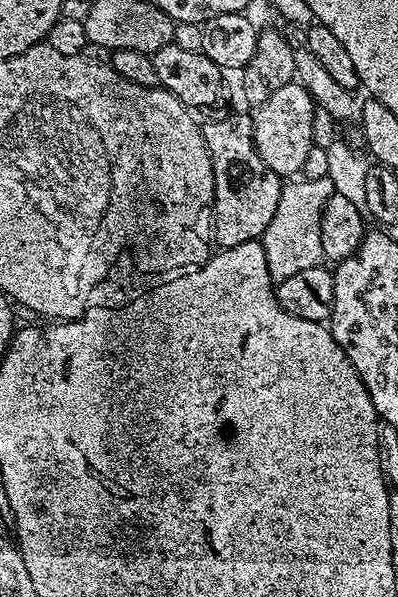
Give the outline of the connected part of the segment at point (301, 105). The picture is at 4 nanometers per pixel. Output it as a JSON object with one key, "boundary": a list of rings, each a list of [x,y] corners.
{"boundary":[[[294,81],[283,85],[283,89],[275,89],[275,93],[271,93],[271,97],[267,97],[267,101],[263,101],[252,112],[253,144],[259,157],[263,157],[263,165],[267,165],[267,169],[282,177],[293,177],[301,172],[303,161],[307,161],[307,153],[311,153],[313,148],[313,111],[315,112],[313,96],[304,83]]]}

